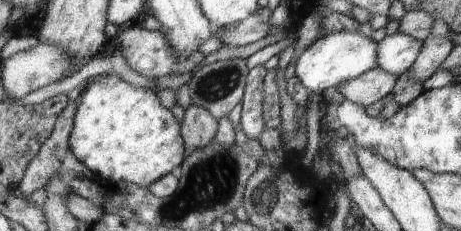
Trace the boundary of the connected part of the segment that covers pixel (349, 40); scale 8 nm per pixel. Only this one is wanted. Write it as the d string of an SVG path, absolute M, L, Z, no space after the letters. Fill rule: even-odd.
M337 31L322 35L300 54L295 76L311 93L322 94L325 89L335 89L343 81L349 81L369 69L378 67L379 44L358 32Z

